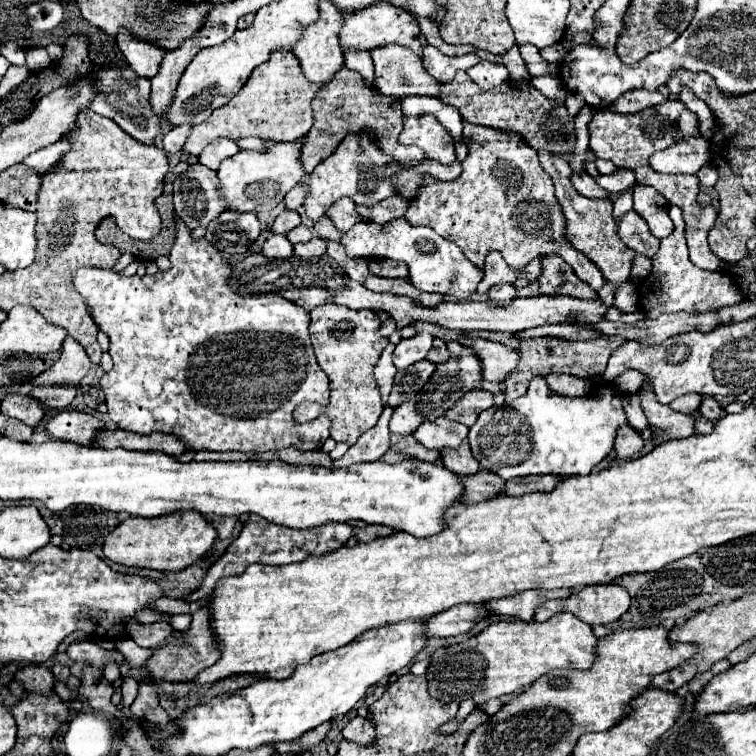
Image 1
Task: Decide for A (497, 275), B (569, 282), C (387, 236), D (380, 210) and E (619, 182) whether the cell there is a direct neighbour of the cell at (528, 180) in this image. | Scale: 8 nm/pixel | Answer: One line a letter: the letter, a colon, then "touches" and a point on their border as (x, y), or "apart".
A: touches (503, 259)
B: touches (571, 269)
C: touches (445, 239)
D: touches (406, 209)
E: apart

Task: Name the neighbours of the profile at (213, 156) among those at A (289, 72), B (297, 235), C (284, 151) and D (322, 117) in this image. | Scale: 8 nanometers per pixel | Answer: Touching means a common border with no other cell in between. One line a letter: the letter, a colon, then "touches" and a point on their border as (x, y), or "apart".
A: touches (216, 139)
B: apart
C: touches (227, 157)
D: apart

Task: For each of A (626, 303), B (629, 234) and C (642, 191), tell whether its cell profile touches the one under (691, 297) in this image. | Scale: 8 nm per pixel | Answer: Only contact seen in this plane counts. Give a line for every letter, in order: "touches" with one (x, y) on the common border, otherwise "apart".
A: touches (639, 297)
B: touches (657, 250)
C: touches (671, 221)

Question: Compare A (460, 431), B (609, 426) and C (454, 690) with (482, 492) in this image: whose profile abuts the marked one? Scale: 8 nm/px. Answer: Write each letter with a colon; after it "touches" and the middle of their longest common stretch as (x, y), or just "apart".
A: apart
B: touches (493, 473)
C: apart

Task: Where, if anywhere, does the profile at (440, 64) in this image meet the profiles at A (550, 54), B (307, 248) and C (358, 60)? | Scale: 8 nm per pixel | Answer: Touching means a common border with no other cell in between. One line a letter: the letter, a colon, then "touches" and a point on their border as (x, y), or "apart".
A: apart
B: apart
C: apart

